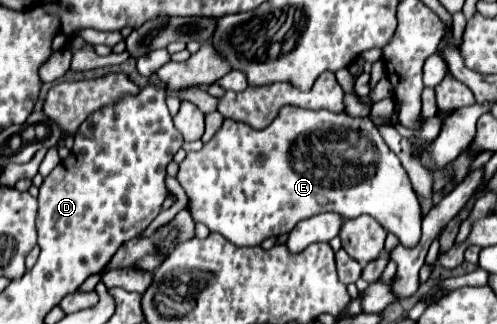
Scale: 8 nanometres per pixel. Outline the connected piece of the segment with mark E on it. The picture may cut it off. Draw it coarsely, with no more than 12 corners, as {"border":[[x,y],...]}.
{"border":[[366,116],[224,120],[176,180],[194,220],[258,246],[320,212],[422,238]]}

